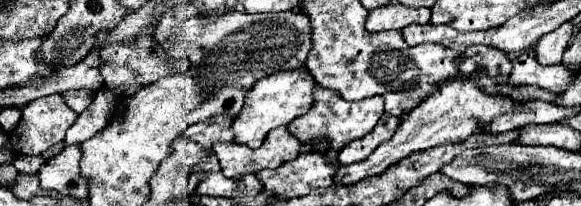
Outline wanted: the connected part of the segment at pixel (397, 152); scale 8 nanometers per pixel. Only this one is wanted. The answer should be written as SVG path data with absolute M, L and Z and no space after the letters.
M449 82L447 86L441 86L435 90L427 100L423 100L413 114L407 114L395 132L395 136L383 144L377 146L377 150L371 154L371 158L365 158L363 162L355 162L351 166L339 166L333 184L335 186L351 186L361 182L363 178L383 174L389 166L397 164L399 160L411 156L419 150L429 150L441 144L457 144L463 142L467 136L475 134L483 122L489 122L493 114L503 114L511 108L519 106L517 102L507 102L507 98L487 98L487 94L479 94L475 90L475 82Z

